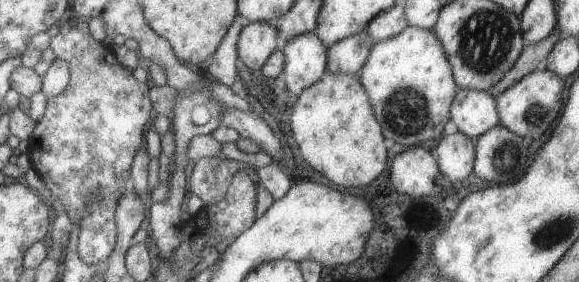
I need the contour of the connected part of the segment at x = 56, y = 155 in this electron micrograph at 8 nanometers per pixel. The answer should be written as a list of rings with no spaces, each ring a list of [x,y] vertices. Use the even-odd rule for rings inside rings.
[[[67,16],[56,23],[51,31],[49,47],[56,58],[67,63],[69,80],[64,91],[46,100],[44,113],[27,139],[27,157],[45,187],[62,203],[72,225],[77,226],[80,259],[93,264],[103,260],[113,250],[117,240],[115,199],[118,200],[121,193],[128,189],[135,151],[144,145],[144,129],[153,110],[149,100],[151,83],[138,82],[129,69],[124,69],[116,61],[111,46],[96,41],[90,35],[87,23],[77,23],[76,27],[70,28]]]

